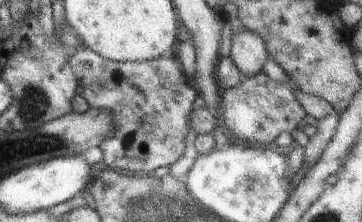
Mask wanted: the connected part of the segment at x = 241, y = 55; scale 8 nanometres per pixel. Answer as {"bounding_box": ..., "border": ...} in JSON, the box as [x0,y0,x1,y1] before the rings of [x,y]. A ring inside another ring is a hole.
{"bounding_box":[229,27,268,78],"border":[[[244,27],[232,36],[229,56],[243,78],[262,72],[268,58],[263,39]]]}

